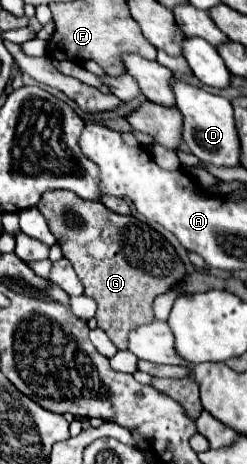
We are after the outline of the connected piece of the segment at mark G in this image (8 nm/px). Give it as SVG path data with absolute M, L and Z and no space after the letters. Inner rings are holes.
M47 191L41 195L37 209L85 285L85 295L97 301L97 325L125 351L129 331L155 321L153 299L187 275L175 247L159 231L133 215L117 215L105 209L103 203L85 201L73 191Z

